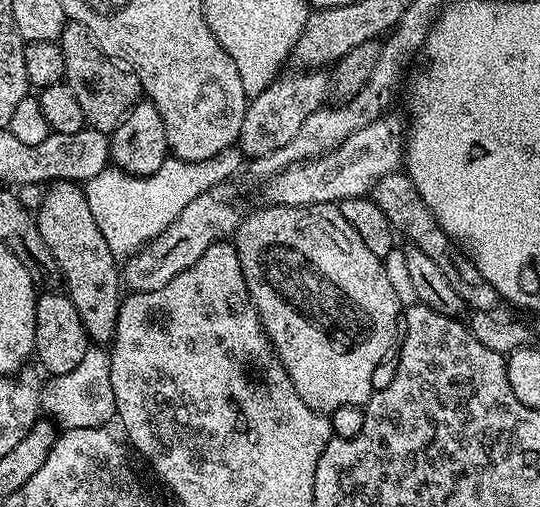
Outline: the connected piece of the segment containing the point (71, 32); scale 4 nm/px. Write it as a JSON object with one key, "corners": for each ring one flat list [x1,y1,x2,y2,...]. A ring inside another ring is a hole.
{"corners":[[68,22,57,43,61,46,61,54,65,58,63,79,77,97,87,124,106,134,114,132,115,127,131,113,131,109,144,95,139,79,124,65,106,56,95,45,95,39,89,34,89,30,85,30,85,26]]}

